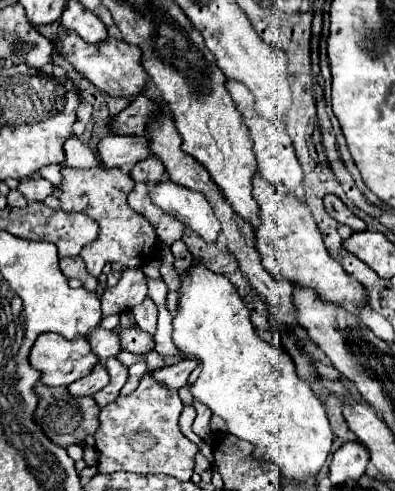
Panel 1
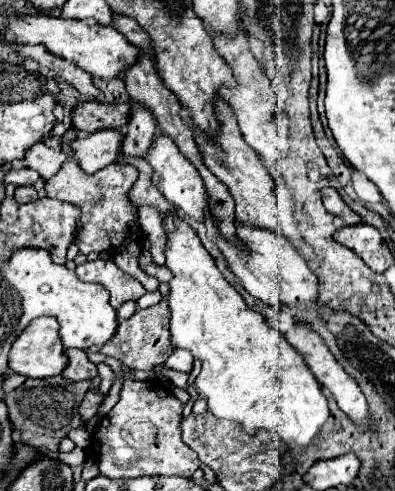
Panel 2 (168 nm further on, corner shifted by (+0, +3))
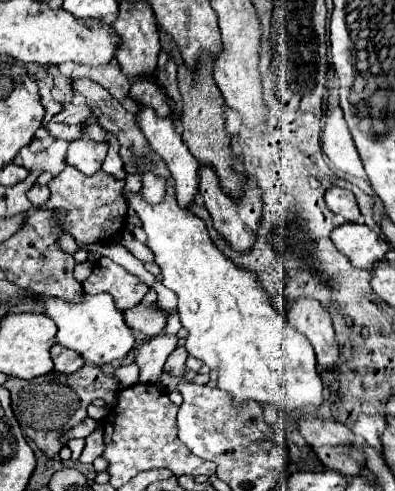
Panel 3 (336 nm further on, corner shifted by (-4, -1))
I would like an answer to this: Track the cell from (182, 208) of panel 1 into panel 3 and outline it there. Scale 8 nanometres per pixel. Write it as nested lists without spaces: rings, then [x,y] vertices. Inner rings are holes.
[[[140,105],[138,107],[138,125],[144,131],[146,139],[150,141],[150,147],[166,161],[166,165],[172,173],[172,183],[174,183],[180,207],[190,207],[190,203],[194,201],[196,189],[198,189],[198,167],[200,167],[200,163],[188,151],[186,143],[182,141],[182,135],[176,131],[176,125],[174,125],[172,117],[158,117],[156,111],[152,111],[152,107]]]

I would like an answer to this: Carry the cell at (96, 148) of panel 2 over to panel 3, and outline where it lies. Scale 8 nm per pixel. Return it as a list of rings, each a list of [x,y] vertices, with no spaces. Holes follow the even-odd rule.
[[[76,139],[68,147],[66,165],[76,167],[84,175],[94,175],[104,163],[106,149],[108,147],[104,143],[96,143],[92,139]]]

